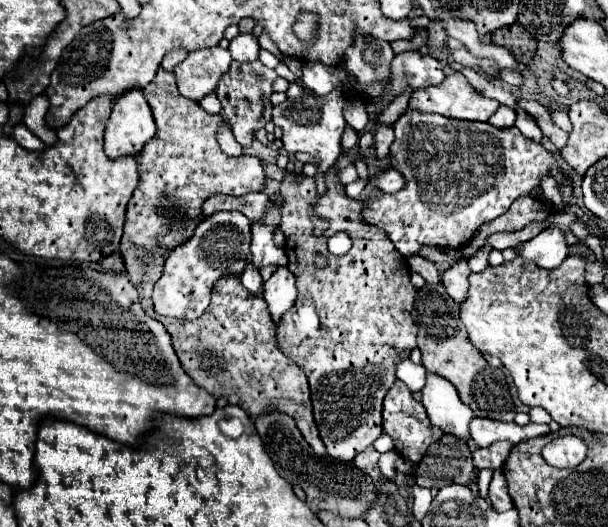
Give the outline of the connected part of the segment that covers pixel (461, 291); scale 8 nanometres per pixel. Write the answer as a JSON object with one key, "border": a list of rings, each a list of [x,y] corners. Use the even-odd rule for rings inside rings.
{"border":[[[466,260],[454,264],[452,268],[448,268],[442,276],[442,284],[448,292],[448,296],[454,300],[454,302],[464,302],[468,298],[468,288],[470,288],[470,282],[468,282],[468,276],[470,276],[470,268],[466,264]]]}

